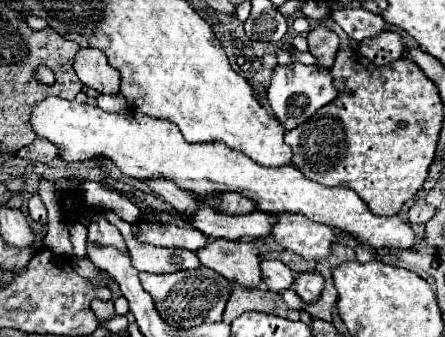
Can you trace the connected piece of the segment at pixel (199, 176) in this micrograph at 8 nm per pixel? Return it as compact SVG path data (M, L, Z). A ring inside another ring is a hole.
M46 97L34 107L32 127L38 137L52 141L60 149L64 161L84 161L92 157L108 157L128 177L154 179L162 177L172 181L184 191L200 197L214 197L226 191L250 197L260 211L266 213L302 213L312 221L326 223L340 231L354 235L358 241L368 243L372 249L394 247L408 249L414 245L414 233L398 215L374 215L368 205L348 187L326 187L318 181L304 177L300 169L262 167L244 153L226 149L222 143L198 145L188 143L180 129L166 119L154 119L144 113L106 113L94 105L82 105L62 97Z

